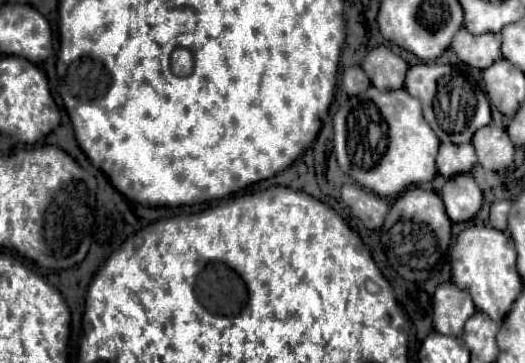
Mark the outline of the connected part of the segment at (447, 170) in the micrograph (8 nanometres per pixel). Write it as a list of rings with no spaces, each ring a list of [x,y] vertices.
[[[442,144],[436,166],[444,178],[466,174],[476,164],[476,152],[472,144]]]

